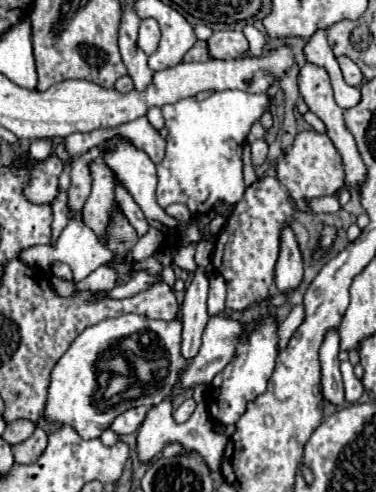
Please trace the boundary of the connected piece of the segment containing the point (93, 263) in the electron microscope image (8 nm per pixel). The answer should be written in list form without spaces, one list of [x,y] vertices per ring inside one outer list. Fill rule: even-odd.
[[[70,217],[68,219],[68,225],[64,227],[64,231],[60,233],[60,237],[56,239],[56,243],[46,243],[46,245],[36,245],[36,247],[30,247],[30,249],[24,249],[20,253],[20,261],[24,261],[26,265],[34,267],[34,269],[48,269],[52,263],[56,261],[62,261],[66,265],[70,265],[72,269],[72,283],[78,283],[82,281],[84,277],[88,277],[94,269],[98,269],[100,265],[108,263],[114,259],[114,253],[108,251],[100,241],[98,237],[92,233],[92,229],[88,229],[84,225],[82,219],[76,219],[76,217]]]

